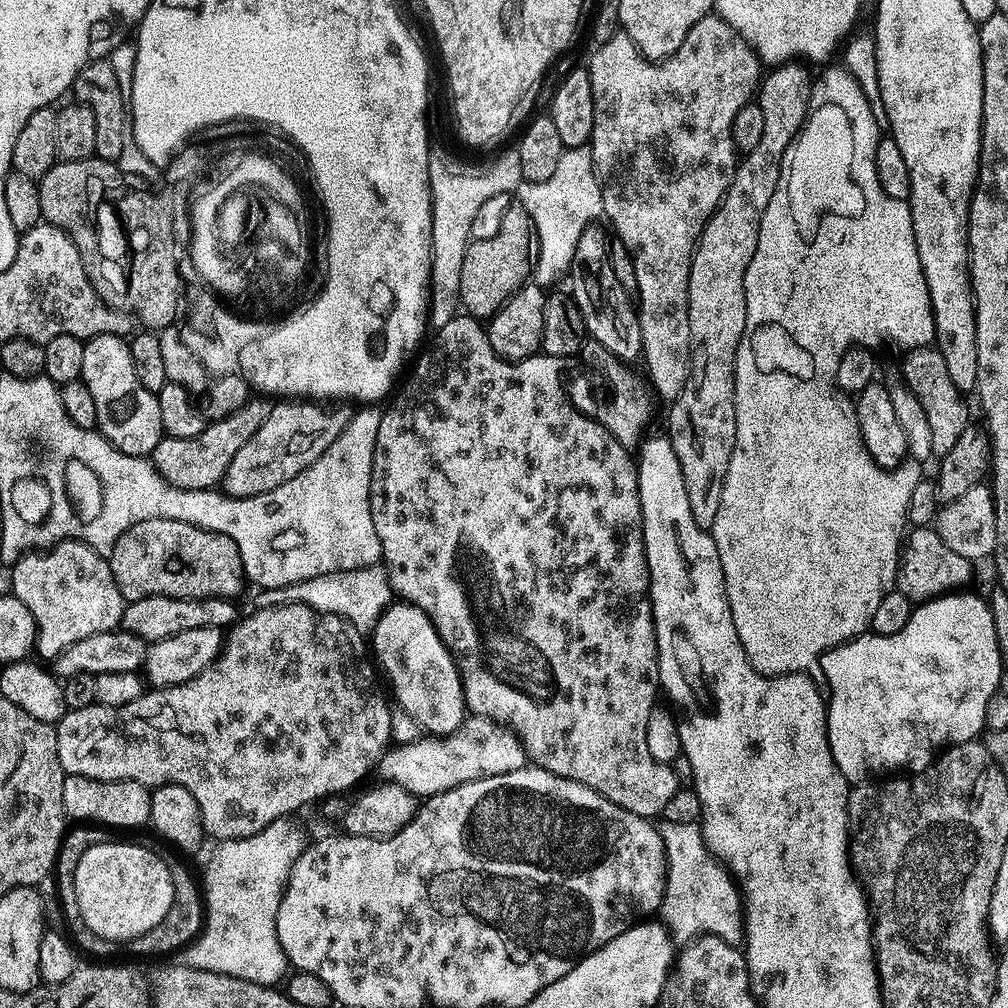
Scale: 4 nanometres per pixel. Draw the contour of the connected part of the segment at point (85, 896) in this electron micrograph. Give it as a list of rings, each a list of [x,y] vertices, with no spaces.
[[[105,842],[90,846],[90,850],[82,854],[82,862],[78,862],[74,890],[86,927],[103,940],[117,942],[131,942],[158,926],[158,922],[166,918],[166,910],[170,910],[174,898],[166,860],[140,844]]]

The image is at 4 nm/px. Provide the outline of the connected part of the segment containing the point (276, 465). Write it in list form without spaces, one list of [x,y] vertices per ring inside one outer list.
[[[308,398],[273,403],[266,422],[230,462],[222,481],[223,491],[229,496],[266,494],[309,468],[342,434],[350,419],[346,409],[323,408],[320,404]]]

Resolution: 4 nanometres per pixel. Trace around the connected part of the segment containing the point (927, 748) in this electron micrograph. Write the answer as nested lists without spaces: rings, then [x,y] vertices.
[[[936,599],[917,603],[910,614],[910,622],[906,622],[898,634],[854,636],[820,655],[826,685],[830,750],[838,770],[842,770],[850,782],[867,781],[875,777],[872,776],[875,772],[896,774],[899,768],[905,768],[908,774],[923,772],[932,764],[937,750],[976,740],[978,734],[985,731],[984,722],[978,722],[972,664],[954,664],[954,658],[950,658],[950,664],[924,664],[926,658],[920,654],[920,648],[924,648],[920,644],[926,644],[926,626],[932,626],[940,610],[944,610],[944,606]]]

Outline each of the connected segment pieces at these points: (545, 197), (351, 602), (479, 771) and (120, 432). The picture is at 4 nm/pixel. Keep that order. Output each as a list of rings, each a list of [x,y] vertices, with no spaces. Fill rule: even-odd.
[[[591,147],[565,148],[558,158],[554,174],[546,182],[520,185],[518,203],[532,219],[534,233],[534,263],[531,283],[545,290],[551,289],[560,279],[569,275],[572,259],[578,250],[578,242],[584,237],[584,231],[604,216],[604,203],[600,182],[596,178],[596,167],[592,161]]]
[[[383,563],[366,564],[362,568],[346,570],[345,572],[331,572],[325,576],[315,576],[290,586],[281,588],[261,588],[255,593],[256,608],[274,608],[287,604],[301,604],[312,608],[316,612],[329,612],[342,617],[353,624],[351,616],[362,616],[362,612],[376,612],[380,616],[393,603],[394,593],[392,583],[388,577],[388,570]],[[380,604],[380,608],[378,608]]]
[[[472,714],[447,742],[440,738],[421,738],[412,744],[389,747],[379,762],[378,772],[384,775],[381,777],[385,781],[402,786],[413,796],[427,798],[456,788],[468,780],[510,774],[525,767],[525,764],[524,745],[511,728],[496,723],[488,716]]]
[[[110,334],[93,336],[84,346],[80,379],[94,397],[94,407],[98,409],[96,428],[100,435],[122,454],[151,457],[158,442],[165,439],[162,413],[158,411],[156,393],[146,390],[146,386],[138,382],[138,374],[134,374],[128,340]]]

